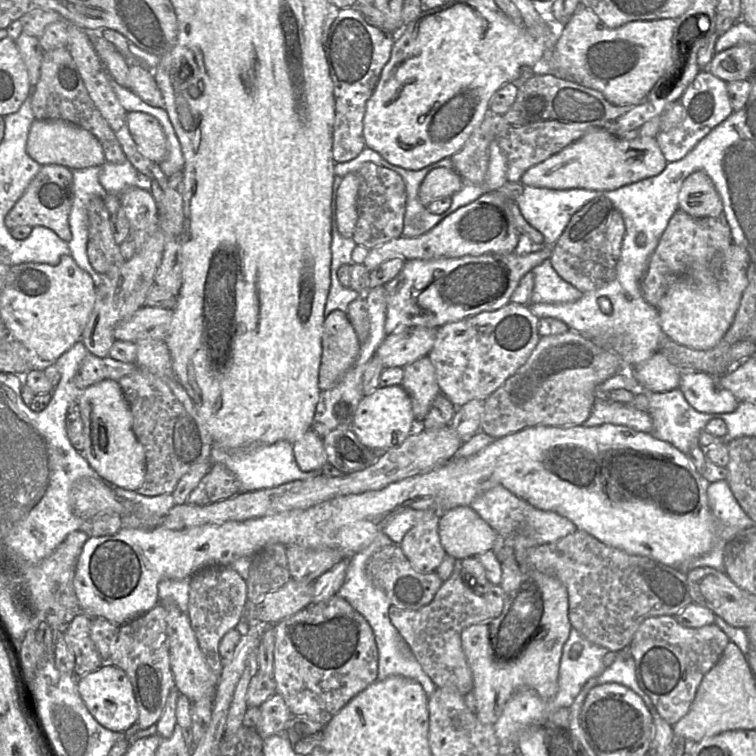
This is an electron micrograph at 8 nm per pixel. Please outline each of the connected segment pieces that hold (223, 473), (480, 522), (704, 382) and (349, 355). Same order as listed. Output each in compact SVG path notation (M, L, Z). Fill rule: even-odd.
M212 463L196 488L189 494L187 503L206 505L231 498L240 492L235 476L222 464Z
M458 506L441 513L439 536L447 555L461 561L492 550L498 534L471 506Z
M685 371L681 373L678 389L695 410L705 414L732 413L739 405L733 394L708 374Z
M335 310L324 320L319 389L336 386L354 365L361 348L357 334L346 313Z

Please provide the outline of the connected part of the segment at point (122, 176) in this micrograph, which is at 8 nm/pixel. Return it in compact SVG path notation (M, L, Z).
M128 160L116 164L105 161L101 165L99 182L108 193L117 196L130 187L138 187L151 192L151 180Z

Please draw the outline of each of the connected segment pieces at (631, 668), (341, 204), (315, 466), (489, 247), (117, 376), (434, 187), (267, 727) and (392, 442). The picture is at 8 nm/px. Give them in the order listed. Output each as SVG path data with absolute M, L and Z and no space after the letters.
M619 654L615 661L607 667L598 677L597 685L617 683L636 693L648 708L652 718L657 716L655 707L650 698L640 689L635 670L635 663L630 656Z
M348 173L337 189L336 222L339 233L352 238L357 223L357 195L359 180L356 173Z
M308 430L293 444L295 460L302 471L319 470L327 463L322 437Z
M507 181L501 188L489 191L471 203L458 208L431 230L420 236L400 236L369 249L363 265L371 272L381 263L396 257L408 261L412 259L458 258L466 255L479 256L485 253L512 253L520 233L510 219L509 202L514 201L517 196L523 193L523 190L524 185L520 182Z
M91 353L82 361L75 376L75 385L84 390L106 379L119 381L124 376L138 370L135 363L124 363L114 360L110 356L99 358Z
M433 169L422 181L418 198L421 204L427 207L437 199L452 197L462 186L462 178L453 169Z
M274 693L260 707L261 720L258 732L262 738L283 734L291 713L280 694Z
M401 385L375 389L363 396L355 412L351 429L371 450L389 450L401 445L417 429L411 398Z

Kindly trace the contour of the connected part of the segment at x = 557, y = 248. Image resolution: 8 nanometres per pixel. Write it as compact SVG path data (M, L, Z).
M603 195L589 201L573 214L562 235L554 245L549 259L553 268L563 280L582 293L602 288L616 276L617 259L610 253L607 244L607 223L613 209L610 200Z

